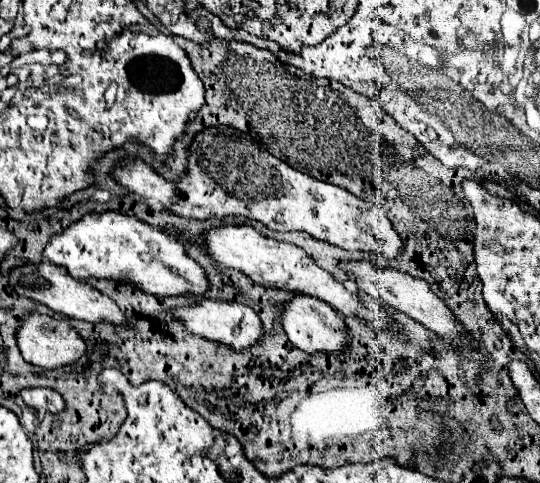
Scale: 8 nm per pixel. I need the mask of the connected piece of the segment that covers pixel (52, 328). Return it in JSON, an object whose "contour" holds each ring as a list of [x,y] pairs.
{"contour":[[[32,310],[24,316],[24,320],[16,332],[16,342],[18,342],[18,348],[24,356],[24,360],[30,364],[42,366],[42,368],[58,368],[64,364],[72,364],[86,352],[84,340],[78,336],[78,332],[70,324],[66,324],[64,320],[44,316],[36,310]]]}

